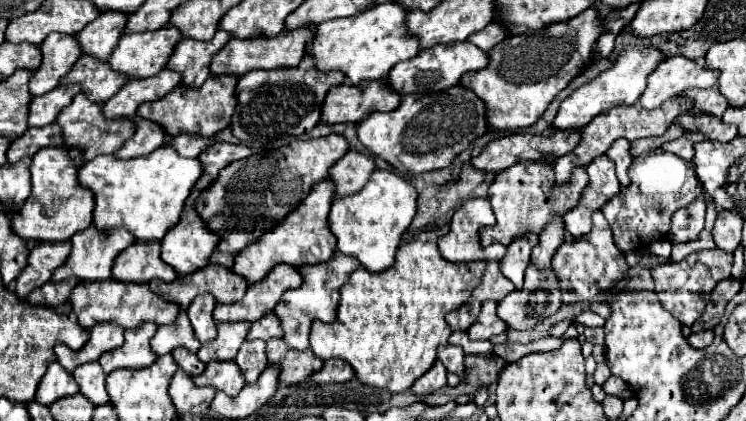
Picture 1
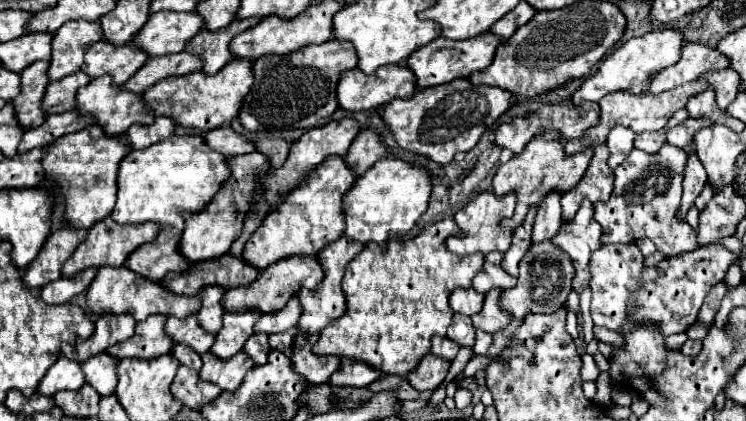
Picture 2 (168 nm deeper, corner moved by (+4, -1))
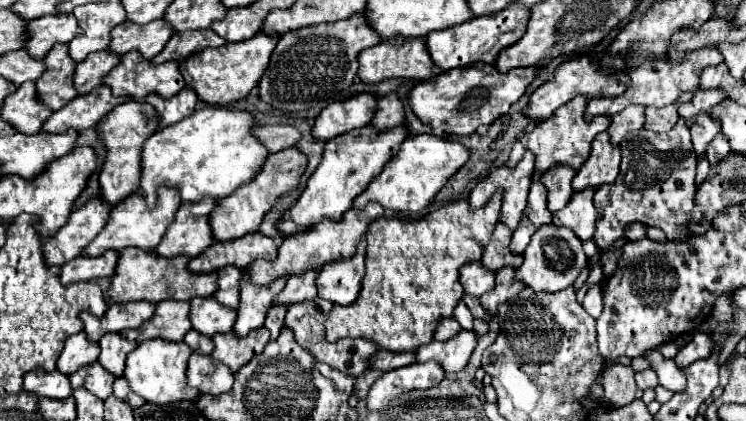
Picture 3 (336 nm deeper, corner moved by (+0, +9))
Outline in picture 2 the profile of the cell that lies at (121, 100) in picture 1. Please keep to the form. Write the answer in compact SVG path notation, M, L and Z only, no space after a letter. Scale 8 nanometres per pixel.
M186 51L176 53L176 55L166 55L160 59L150 59L134 77L128 79L128 83L122 85L122 89L142 95L146 89L150 89L162 79L180 77L180 75L194 73L200 69L202 69L202 61L196 55L190 55Z

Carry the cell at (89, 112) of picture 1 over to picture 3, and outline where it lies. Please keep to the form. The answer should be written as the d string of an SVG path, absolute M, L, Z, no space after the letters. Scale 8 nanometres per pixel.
M138 53L122 55L122 63L104 77L104 83L114 91L114 95L136 101L142 101L152 91L162 97L172 97L184 89L178 61L154 65L152 61L142 61Z

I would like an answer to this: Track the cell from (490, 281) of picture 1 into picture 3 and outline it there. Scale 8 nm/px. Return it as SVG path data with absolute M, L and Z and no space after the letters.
M498 223L494 227L492 239L486 245L484 255L482 255L482 265L486 269L490 269L490 271L498 271L502 267L518 269L522 265L522 255L510 253L510 247L508 247L510 245L510 237L512 237L512 231L506 229L506 225Z

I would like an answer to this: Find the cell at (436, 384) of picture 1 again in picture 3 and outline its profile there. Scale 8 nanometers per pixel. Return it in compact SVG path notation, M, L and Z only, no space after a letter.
M460 329L450 341L430 341L428 345L418 347L418 361L438 361L448 373L462 371L476 347L476 331Z

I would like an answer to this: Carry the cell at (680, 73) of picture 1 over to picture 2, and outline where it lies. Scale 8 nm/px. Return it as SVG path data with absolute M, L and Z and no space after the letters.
M688 43L682 47L682 57L678 63L654 75L646 93L660 95L662 91L670 91L682 83L696 81L708 71L722 71L728 65L730 65L728 57L724 57L716 49L700 45L700 43Z

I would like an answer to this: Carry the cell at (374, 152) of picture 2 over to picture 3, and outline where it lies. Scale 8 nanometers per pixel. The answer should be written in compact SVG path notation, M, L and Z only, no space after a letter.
M390 91L378 101L378 111L372 119L372 125L376 129L392 129L402 123L404 123L404 103L396 91Z

